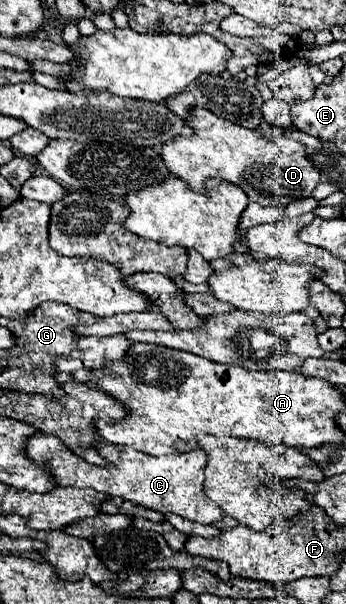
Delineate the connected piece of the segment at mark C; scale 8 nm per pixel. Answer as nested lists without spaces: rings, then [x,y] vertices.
[[[45,432],[29,438],[27,454],[35,462],[47,460],[51,466],[53,478],[59,486],[93,488],[99,492],[107,492],[111,496],[121,496],[137,506],[145,506],[163,514],[169,514],[169,512],[179,514],[199,524],[213,524],[227,516],[203,492],[205,468],[209,462],[209,456],[203,450],[191,450],[185,454],[171,454],[171,456],[151,456],[151,454],[137,452],[127,446],[115,446],[115,444],[101,444],[97,446],[97,450],[101,450],[103,458],[115,464],[111,468],[99,468],[95,464],[89,464],[87,460],[67,450],[67,446],[59,438],[55,438],[53,434],[45,434]]]

